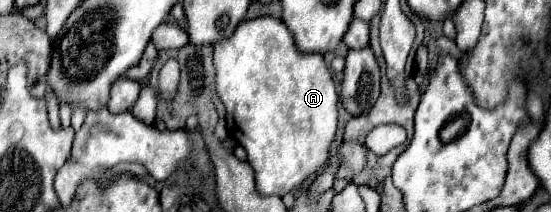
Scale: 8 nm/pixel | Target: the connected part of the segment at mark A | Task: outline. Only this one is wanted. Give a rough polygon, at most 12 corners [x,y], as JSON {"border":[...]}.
{"border":[[271,16],[213,44],[263,196],[327,162],[337,92]]}

